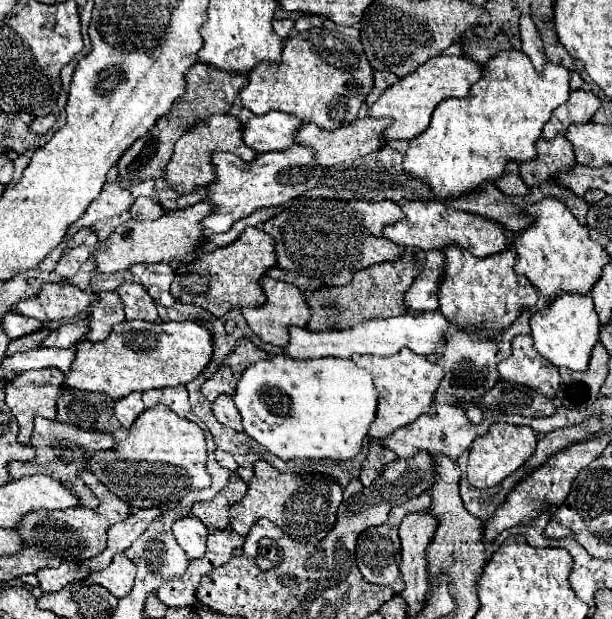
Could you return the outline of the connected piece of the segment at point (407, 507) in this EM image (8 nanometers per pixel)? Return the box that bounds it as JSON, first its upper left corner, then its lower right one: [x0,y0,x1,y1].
[356,492,430,592]

